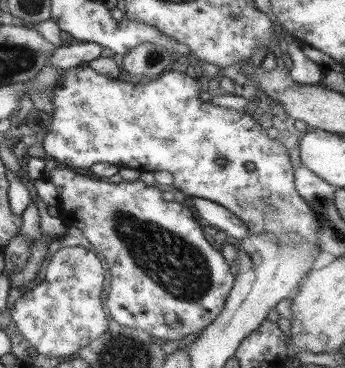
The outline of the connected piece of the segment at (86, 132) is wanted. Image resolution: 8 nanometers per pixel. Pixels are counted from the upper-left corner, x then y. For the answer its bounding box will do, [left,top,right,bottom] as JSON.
[37,63,320,252]

